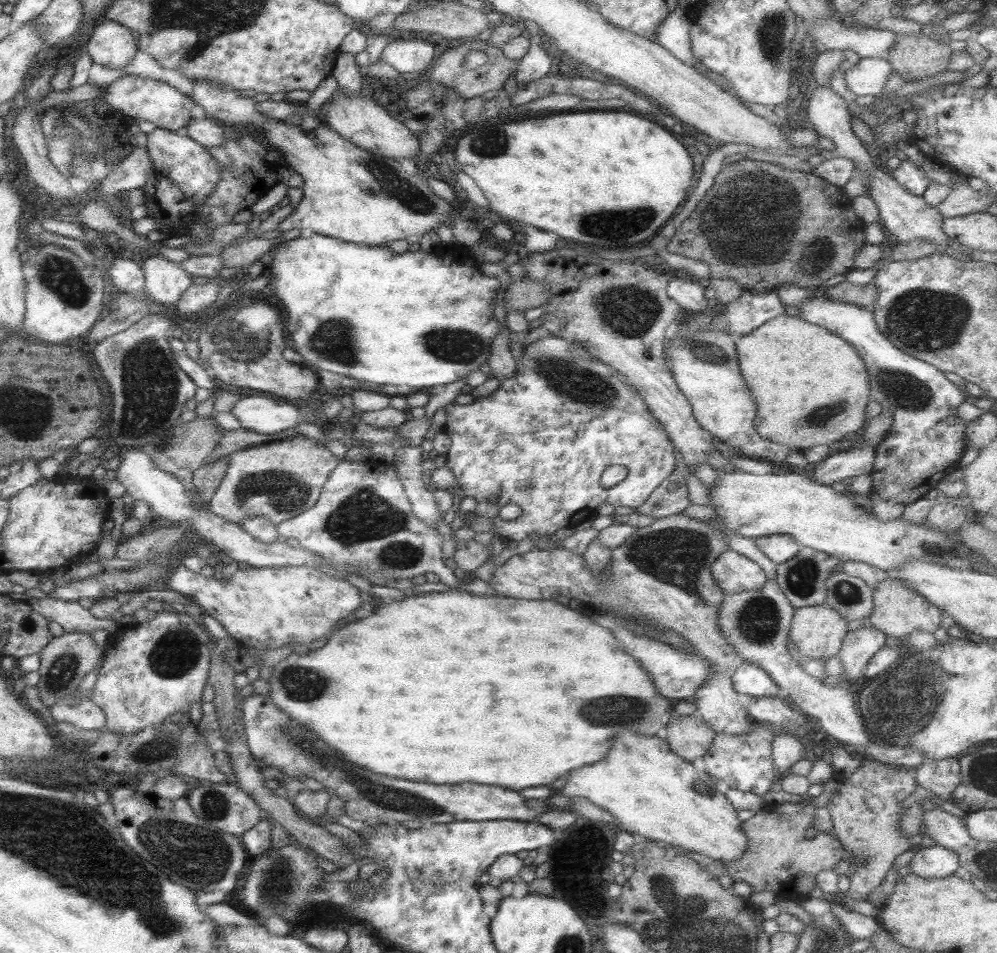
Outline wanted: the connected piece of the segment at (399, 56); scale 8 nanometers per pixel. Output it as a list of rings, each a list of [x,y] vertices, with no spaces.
[[[395,37],[395,41],[387,43],[379,56],[387,66],[391,66],[395,72],[403,75],[426,72],[427,68],[434,62],[437,52],[438,47],[434,45],[433,41],[422,41],[421,39],[403,40]]]

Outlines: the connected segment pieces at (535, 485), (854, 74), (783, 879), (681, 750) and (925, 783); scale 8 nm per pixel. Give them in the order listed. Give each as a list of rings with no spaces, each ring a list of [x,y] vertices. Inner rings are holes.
[[[547,334],[543,339],[529,343],[525,347],[524,354],[520,360],[516,362],[516,373],[511,378],[501,380],[499,386],[490,395],[481,397],[481,400],[472,401],[470,404],[459,405],[449,403],[445,406],[445,433],[449,438],[449,449],[447,450],[445,466],[453,473],[455,489],[461,490],[464,496],[471,496],[475,500],[475,507],[472,512],[475,515],[491,518],[492,529],[495,534],[505,536],[510,543],[516,543],[523,538],[533,537],[535,539],[546,539],[553,535],[559,528],[572,526],[570,522],[571,516],[584,508],[596,509],[601,504],[609,504],[613,508],[623,506],[623,508],[637,508],[641,506],[647,497],[657,488],[657,485],[673,470],[676,470],[673,464],[673,451],[668,436],[664,434],[664,430],[656,423],[656,420],[649,414],[645,403],[639,398],[639,395],[632,390],[631,385],[622,378],[622,376],[613,370],[610,366],[599,362],[599,359],[587,355],[587,351],[576,342],[567,342],[558,336]],[[619,465],[627,469],[625,478],[612,486],[611,488],[603,488],[599,484],[602,470],[608,466]],[[495,494],[493,503],[487,502],[487,496]],[[505,504],[515,504],[521,508],[521,514],[515,519],[507,521],[498,517],[497,511]]]
[[[860,58],[843,75],[846,90],[855,97],[877,97],[885,86],[890,72],[891,66],[885,58]]]
[[[802,802],[797,808],[795,803],[791,803],[791,808],[787,808],[786,811],[783,808],[787,808],[787,804],[779,803],[776,812],[759,810],[751,818],[741,822],[741,830],[748,840],[747,849],[741,857],[726,862],[726,864],[721,863],[719,871],[728,875],[733,881],[748,884],[753,893],[769,890],[769,892],[773,892],[776,901],[793,901],[795,903],[809,896],[810,891],[816,887],[816,874],[820,870],[831,869],[833,864],[840,860],[843,850],[835,837],[811,830],[816,809],[813,805]]]
[[[694,715],[677,717],[665,726],[666,743],[671,752],[692,763],[708,751],[716,733]]]
[[[957,758],[923,759],[912,770],[916,786],[930,790],[942,801],[950,798],[960,783],[960,764]]]

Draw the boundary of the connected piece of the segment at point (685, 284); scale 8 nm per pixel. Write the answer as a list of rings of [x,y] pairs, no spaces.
[[[669,279],[666,286],[667,298],[678,304],[683,313],[700,314],[707,308],[709,301],[703,295],[704,287],[693,280]]]

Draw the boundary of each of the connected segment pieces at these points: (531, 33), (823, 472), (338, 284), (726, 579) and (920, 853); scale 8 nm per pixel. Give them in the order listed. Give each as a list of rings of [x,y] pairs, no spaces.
[[[523,20],[523,28],[524,34],[528,39],[529,48],[518,60],[517,69],[515,70],[515,81],[517,81],[517,85],[534,82],[549,74],[553,69],[551,58],[547,56],[545,49],[540,45],[544,38],[537,24],[531,22],[531,20]]]
[[[874,446],[850,447],[848,451],[827,456],[816,463],[807,477],[823,486],[831,486],[849,476],[859,476],[870,472],[874,457]]]
[[[314,234],[309,238],[297,238],[283,241],[282,243],[276,242],[273,247],[271,247],[268,252],[271,254],[271,260],[269,260],[268,268],[265,270],[269,270],[269,294],[271,296],[275,296],[277,300],[279,300],[279,304],[281,304],[281,308],[283,308],[283,312],[285,312],[285,318],[287,318],[287,336],[291,336],[291,349],[295,351],[301,357],[301,364],[308,364],[308,366],[312,366],[314,370],[327,370],[327,372],[333,372],[333,374],[339,374],[339,376],[346,376],[347,378],[353,378],[353,380],[359,380],[359,382],[375,382],[375,384],[391,384],[391,386],[401,386],[401,384],[405,384],[405,386],[409,386],[411,391],[414,390],[425,390],[425,389],[439,389],[437,384],[449,384],[449,382],[453,382],[453,380],[459,380],[459,378],[464,378],[471,371],[477,370],[477,366],[481,366],[487,361],[489,358],[489,350],[490,344],[493,340],[495,334],[497,334],[499,329],[499,323],[492,316],[492,310],[489,309],[489,302],[492,298],[495,297],[496,293],[500,289],[500,282],[497,278],[489,278],[488,276],[483,276],[480,274],[475,268],[468,268],[463,265],[461,262],[447,262],[445,258],[441,258],[439,256],[433,255],[432,252],[423,252],[421,250],[418,251],[405,251],[404,253],[391,253],[389,251],[387,244],[380,244],[379,246],[367,246],[365,244],[353,244],[351,242],[337,240],[335,238],[331,238],[330,236],[323,236]]]
[[[729,549],[711,564],[711,577],[723,595],[757,590],[766,582],[765,573],[757,564]]]
[[[935,845],[917,849],[908,865],[911,873],[919,878],[941,878],[954,874],[958,858],[952,851]]]

